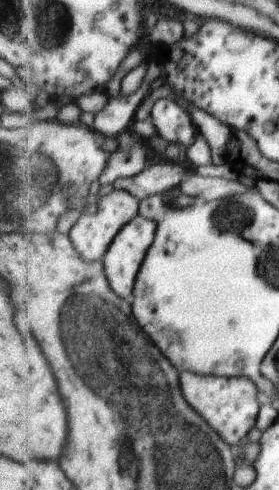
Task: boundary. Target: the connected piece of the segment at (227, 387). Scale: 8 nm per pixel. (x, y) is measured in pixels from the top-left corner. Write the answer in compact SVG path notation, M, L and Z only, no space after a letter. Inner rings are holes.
M182 373L182 387L186 399L194 405L204 419L234 448L237 449L250 431L259 423L262 406L258 399L259 384L248 377L208 376L198 373Z

